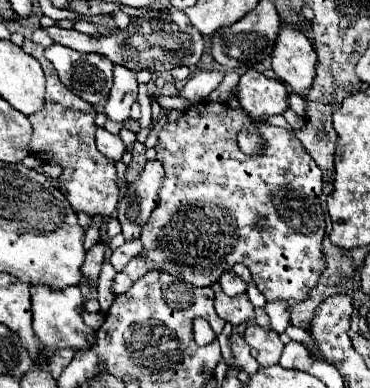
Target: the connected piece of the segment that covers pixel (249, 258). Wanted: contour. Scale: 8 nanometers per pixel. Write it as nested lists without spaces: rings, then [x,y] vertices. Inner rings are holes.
[[[198,102],[192,104],[178,122],[170,122],[160,130],[156,152],[166,172],[164,184],[158,192],[158,206],[142,228],[142,256],[128,262],[128,266],[114,278],[116,296],[132,288],[132,284],[150,270],[164,270],[194,286],[212,286],[224,272],[230,272],[232,266],[240,262],[250,270],[256,286],[264,286],[266,300],[280,298],[292,306],[308,298],[308,292],[316,286],[326,268],[322,254],[326,224],[320,208],[322,172],[292,132],[270,124],[260,126],[262,138],[266,140],[264,154],[242,154],[236,142],[240,124],[250,124],[248,114],[236,112],[227,103]],[[260,218],[266,218],[266,228],[258,226]]]

